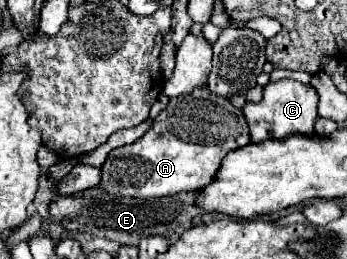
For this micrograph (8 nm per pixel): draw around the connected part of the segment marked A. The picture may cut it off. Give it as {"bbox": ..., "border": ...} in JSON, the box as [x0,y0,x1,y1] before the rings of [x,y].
{"bbox":[100,87,250,199],"border":[[[208,87],[194,89],[192,93],[186,93],[186,97],[172,97],[170,103],[162,109],[162,113],[154,119],[154,127],[148,129],[136,143],[110,151],[106,163],[102,165],[100,187],[118,197],[140,197],[140,199],[166,197],[180,191],[198,191],[210,185],[210,181],[214,181],[220,169],[220,161],[226,157],[228,151],[240,149],[248,143],[250,133],[242,109],[232,107],[232,103],[226,97],[210,93]]]}

